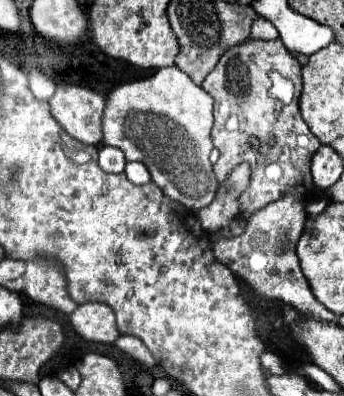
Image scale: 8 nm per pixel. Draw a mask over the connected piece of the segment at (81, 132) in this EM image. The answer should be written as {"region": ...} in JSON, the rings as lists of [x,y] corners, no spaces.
{"region":[[[57,84],[50,98],[51,114],[58,124],[84,144],[102,142],[102,112],[104,98],[92,88],[80,84]]]}

